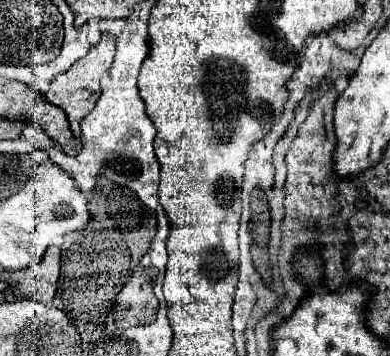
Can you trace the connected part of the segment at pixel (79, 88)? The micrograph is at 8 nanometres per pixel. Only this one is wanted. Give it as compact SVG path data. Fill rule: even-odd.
M84 56L78 62L74 62L68 72L58 74L50 82L50 90L46 92L46 100L66 112L74 136L80 136L80 120L94 108L94 104L100 96L100 78L110 70L110 64L112 64L110 60L114 60L114 58L86 58Z

